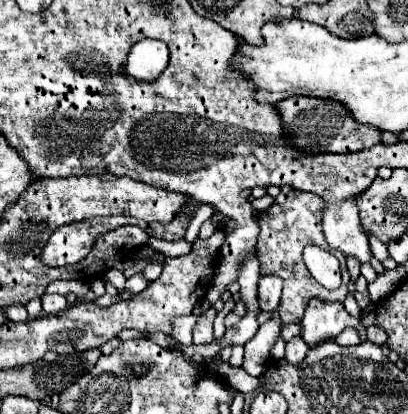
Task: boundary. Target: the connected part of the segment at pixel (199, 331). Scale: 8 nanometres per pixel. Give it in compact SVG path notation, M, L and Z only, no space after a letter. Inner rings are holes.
M210 307L206 313L202 313L198 317L198 323L194 327L194 345L202 345L202 343L212 343L214 333L212 333L212 323L216 319L216 309Z

